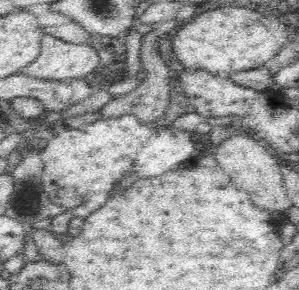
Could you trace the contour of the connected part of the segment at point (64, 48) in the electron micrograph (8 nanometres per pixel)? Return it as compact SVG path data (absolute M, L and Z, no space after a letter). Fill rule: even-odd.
M44 34L38 58L23 67L25 75L44 80L79 79L92 75L99 65L97 50Z

